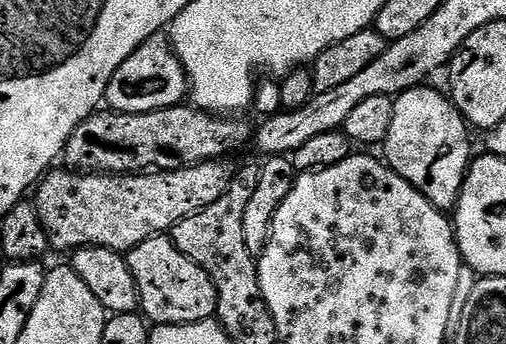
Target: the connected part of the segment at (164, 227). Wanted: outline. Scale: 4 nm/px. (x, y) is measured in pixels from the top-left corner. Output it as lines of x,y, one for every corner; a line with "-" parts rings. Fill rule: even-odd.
225,159
205,160
190,168
177,168
174,172
143,172
125,176
109,174
83,174
77,170
51,170
42,177
32,196
32,203
38,210
38,217
50,239
50,248
73,253
75,248
100,246
113,252
128,253
140,242
153,236
169,233
184,218
204,210
216,202
228,190
235,174

